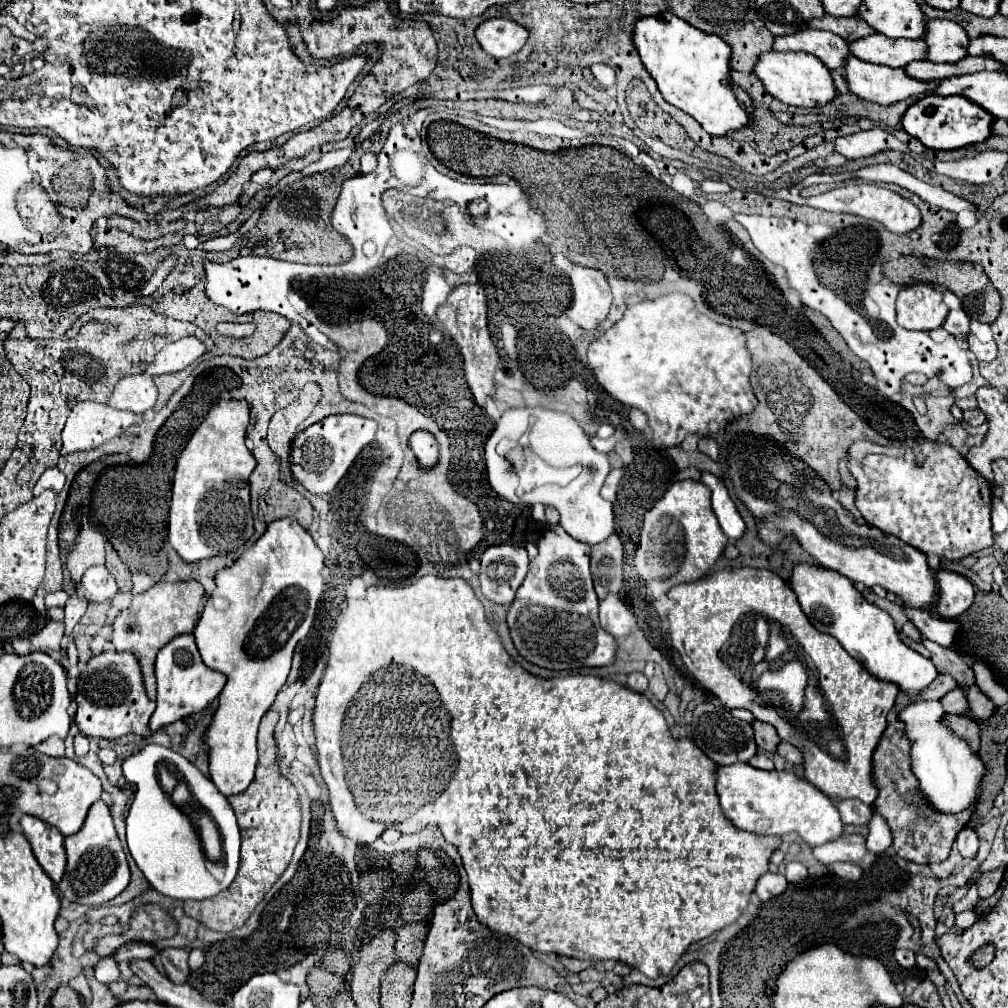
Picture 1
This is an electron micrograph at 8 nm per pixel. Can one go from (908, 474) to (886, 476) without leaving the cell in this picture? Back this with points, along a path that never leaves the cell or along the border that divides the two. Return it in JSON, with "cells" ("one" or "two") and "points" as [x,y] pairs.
{"cells":"one","points":[[897,476]]}

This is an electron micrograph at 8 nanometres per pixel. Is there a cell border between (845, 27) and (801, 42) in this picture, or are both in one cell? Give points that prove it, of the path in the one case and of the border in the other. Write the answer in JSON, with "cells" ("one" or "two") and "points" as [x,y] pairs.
{"cells":"two","points":[[809,28],[833,32],[833,34],[837,34],[837,36],[844,38],[847,42]]}

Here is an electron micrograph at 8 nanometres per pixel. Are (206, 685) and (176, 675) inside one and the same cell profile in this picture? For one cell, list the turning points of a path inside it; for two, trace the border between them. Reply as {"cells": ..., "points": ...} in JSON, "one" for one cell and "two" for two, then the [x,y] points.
{"cells":"one","points":[[191,695]]}

